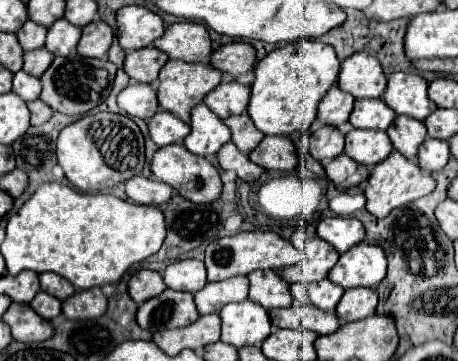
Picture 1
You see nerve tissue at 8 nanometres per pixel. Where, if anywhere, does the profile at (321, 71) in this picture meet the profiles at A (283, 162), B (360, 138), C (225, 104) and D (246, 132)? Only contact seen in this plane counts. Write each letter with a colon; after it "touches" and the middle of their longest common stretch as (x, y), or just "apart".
A: touches (277, 135)
B: apart
C: touches (249, 98)
D: touches (254, 123)

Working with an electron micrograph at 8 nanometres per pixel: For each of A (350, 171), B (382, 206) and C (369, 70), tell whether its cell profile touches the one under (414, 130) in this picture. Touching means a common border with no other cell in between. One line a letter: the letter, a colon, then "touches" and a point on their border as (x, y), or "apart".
A: apart
B: touches (404, 155)
C: apart

